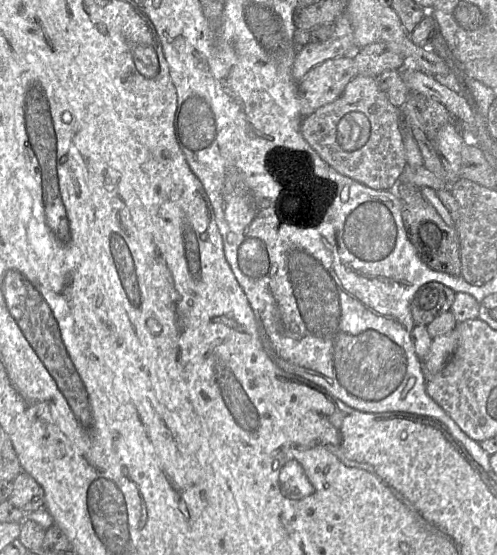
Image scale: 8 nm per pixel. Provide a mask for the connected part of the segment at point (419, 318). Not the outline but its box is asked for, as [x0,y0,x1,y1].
[411,281,455,326]

